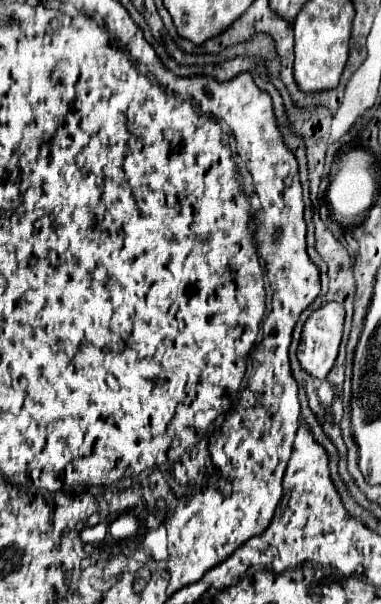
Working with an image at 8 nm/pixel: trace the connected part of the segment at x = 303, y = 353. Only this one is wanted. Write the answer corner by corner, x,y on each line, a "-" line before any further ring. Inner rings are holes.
324,303
316,309
302,329
302,341
296,351
302,369
324,379
332,369
344,327
344,307
340,303

